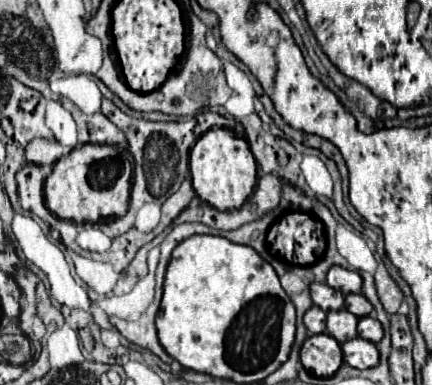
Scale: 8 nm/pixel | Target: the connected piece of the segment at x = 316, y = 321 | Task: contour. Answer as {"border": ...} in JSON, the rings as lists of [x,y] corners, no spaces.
{"border":[[[312,306],[304,314],[304,326],[306,326],[308,334],[322,334],[322,332],[326,332],[326,312],[322,312],[320,308]]]}

